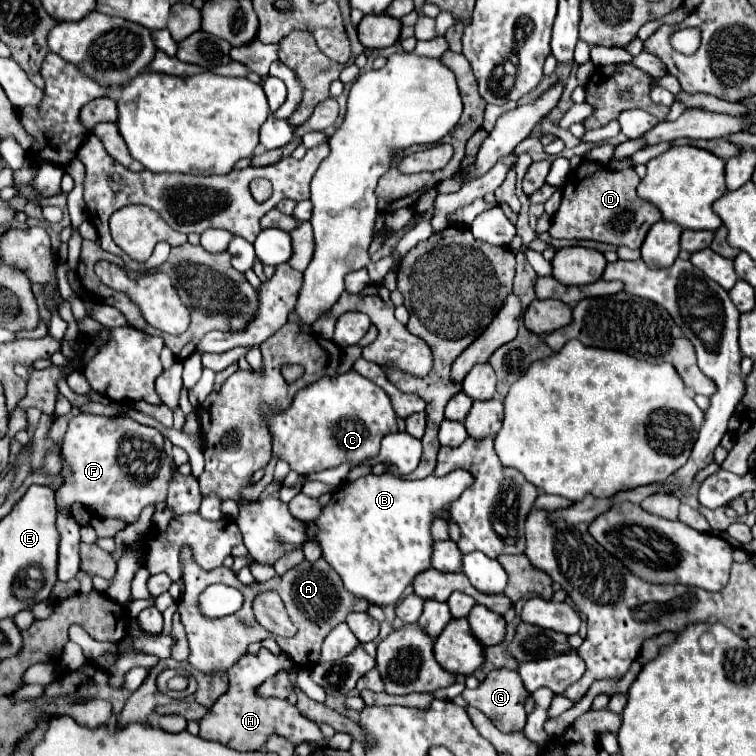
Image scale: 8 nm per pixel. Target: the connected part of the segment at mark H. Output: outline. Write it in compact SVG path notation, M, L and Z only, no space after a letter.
M266 648L254 656L254 662L236 662L228 670L228 690L214 702L210 714L200 720L200 738L220 742L234 750L260 750L270 734L280 734L294 744L300 742L316 742L318 746L330 746L336 750L348 750L352 744L352 736L346 732L336 732L334 738L324 740L320 734L318 724L312 724L306 716L302 716L296 706L288 700L276 698L256 698L256 686L260 686L266 678L274 676L280 668L292 668L294 662L288 658L286 652L272 654Z

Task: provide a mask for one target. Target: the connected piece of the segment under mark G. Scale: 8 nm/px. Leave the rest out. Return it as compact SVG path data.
M498 668L498 670L488 672L486 680L480 682L478 688L474 688L474 690L468 690L468 688L466 688L466 690L462 692L462 698L464 698L470 706L482 710L482 712L494 722L494 726L496 726L500 732L514 732L514 730L522 730L522 728L526 726L524 702L526 702L528 696L530 696L530 694L528 694L528 690L524 688L518 672L508 670L508 668Z

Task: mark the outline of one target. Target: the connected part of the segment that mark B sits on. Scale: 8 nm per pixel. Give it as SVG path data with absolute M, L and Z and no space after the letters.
M462 468L446 476L432 474L422 480L404 480L390 472L380 476L366 474L334 490L314 522L294 518L280 498L268 496L264 500L244 502L236 524L256 564L274 566L288 552L302 550L304 542L314 540L322 548L322 558L336 568L348 592L384 608L396 604L414 576L430 568L434 544L430 532L432 522L438 518L438 512L448 512L450 504L472 482L474 474Z

